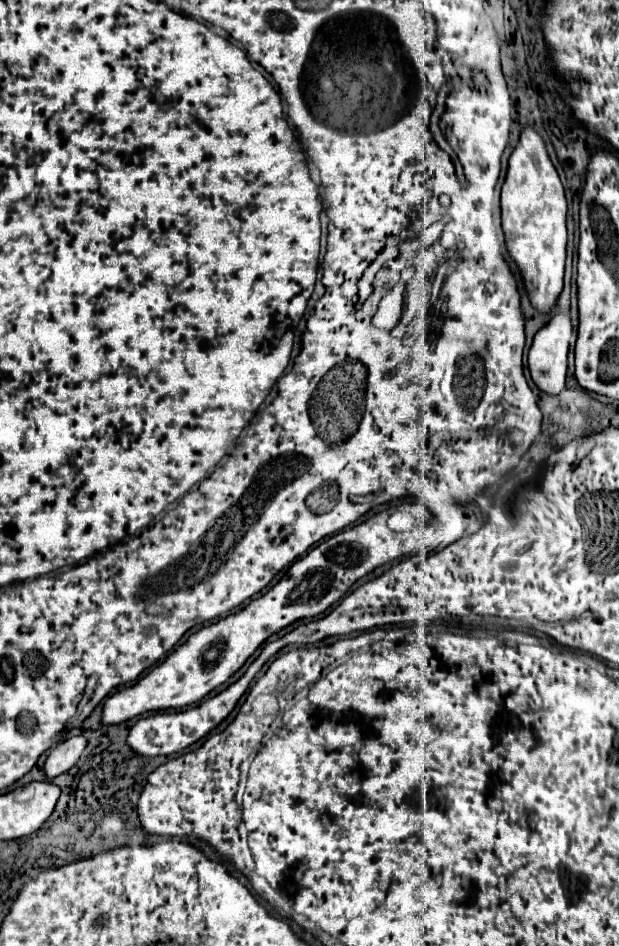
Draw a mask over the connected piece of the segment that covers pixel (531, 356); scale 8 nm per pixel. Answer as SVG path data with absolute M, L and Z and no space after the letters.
M570 312L554 314L552 320L534 336L528 352L528 368L536 386L546 394L560 394L564 390L570 336Z

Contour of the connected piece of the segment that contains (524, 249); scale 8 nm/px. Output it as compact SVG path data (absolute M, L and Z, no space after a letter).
M524 126L508 160L508 172L502 186L502 228L506 246L522 272L528 296L538 312L548 312L562 292L566 260L564 186L544 146L546 144L534 126Z

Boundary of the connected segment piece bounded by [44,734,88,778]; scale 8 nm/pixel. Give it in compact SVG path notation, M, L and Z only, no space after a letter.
M80 734L80 736L72 736L60 744L56 744L48 758L46 758L46 764L44 764L44 770L46 770L46 776L48 778L54 778L58 774L64 774L68 772L80 758L82 750L86 748L88 740Z

